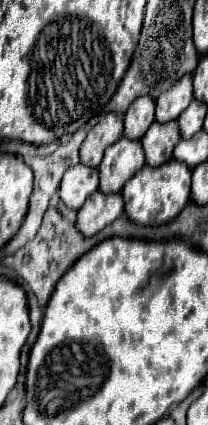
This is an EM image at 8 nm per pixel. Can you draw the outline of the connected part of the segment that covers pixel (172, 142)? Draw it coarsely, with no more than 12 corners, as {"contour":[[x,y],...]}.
{"contour":[[155,121],[141,139],[147,165],[173,157],[177,121]]}

